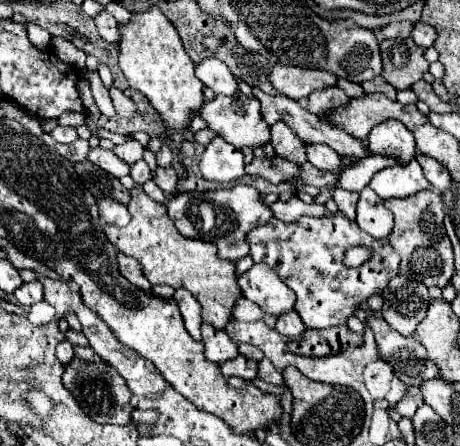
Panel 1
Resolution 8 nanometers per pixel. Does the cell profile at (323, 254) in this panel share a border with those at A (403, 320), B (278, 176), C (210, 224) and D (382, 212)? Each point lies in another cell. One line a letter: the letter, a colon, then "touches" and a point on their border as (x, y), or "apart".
A: touches (387, 283)
B: apart
C: touches (250, 231)
D: touches (367, 232)

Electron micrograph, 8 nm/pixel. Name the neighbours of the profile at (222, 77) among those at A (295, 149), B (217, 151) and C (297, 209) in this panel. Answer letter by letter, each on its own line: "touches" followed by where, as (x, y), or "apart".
A: apart
B: apart
C: apart

